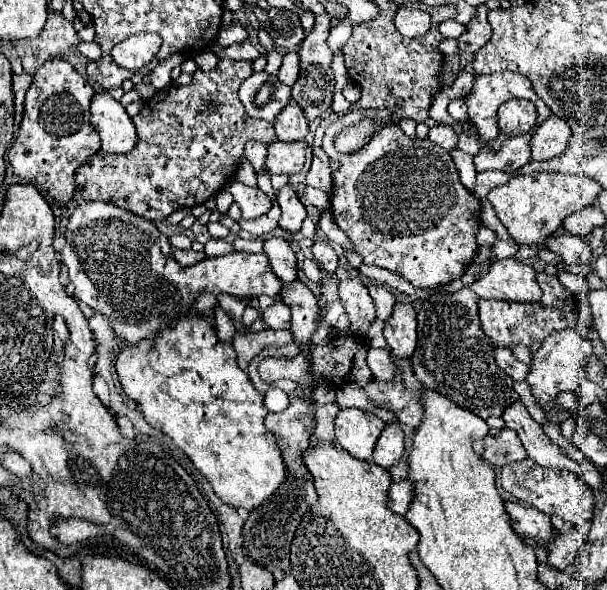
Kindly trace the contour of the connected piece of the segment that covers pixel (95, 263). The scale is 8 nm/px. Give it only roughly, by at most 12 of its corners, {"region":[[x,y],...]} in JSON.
{"region":[[77,205],[73,295],[129,345],[205,291],[275,297],[265,253],[181,267],[151,221]]}

